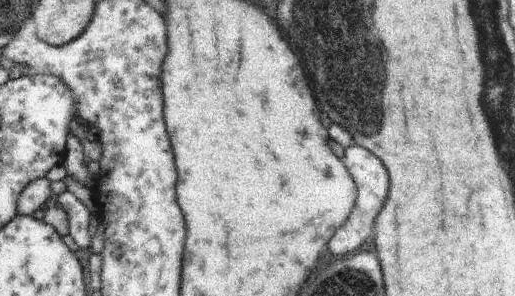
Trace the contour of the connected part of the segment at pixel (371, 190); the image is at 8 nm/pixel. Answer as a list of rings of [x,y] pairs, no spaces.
[[[363,147],[345,148],[343,163],[345,163],[345,167],[349,169],[349,173],[351,173],[351,177],[354,179],[357,197],[354,203],[355,211],[351,211],[347,223],[329,241],[329,247],[331,247],[329,251],[335,257],[343,257],[347,253],[357,251],[371,237],[373,221],[375,221],[377,213],[381,211],[381,207],[383,207],[383,203],[387,199],[387,191],[389,191],[389,177],[387,177],[387,171],[385,171],[383,163],[375,155],[371,155],[367,149],[363,149]]]

